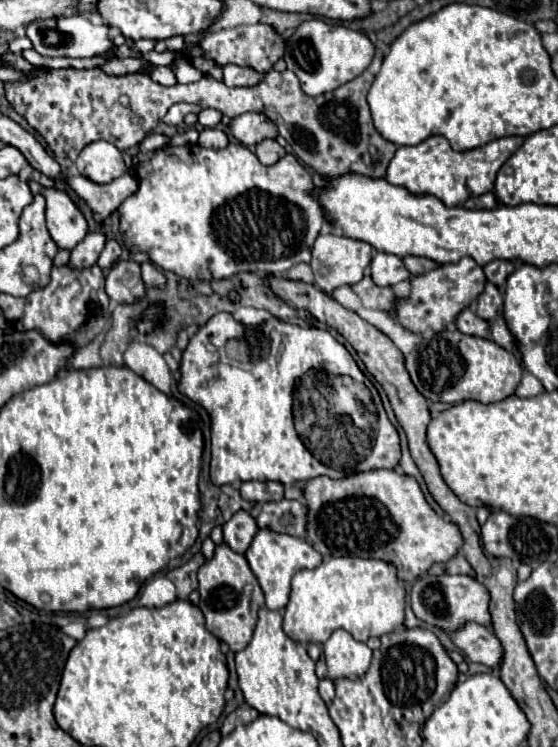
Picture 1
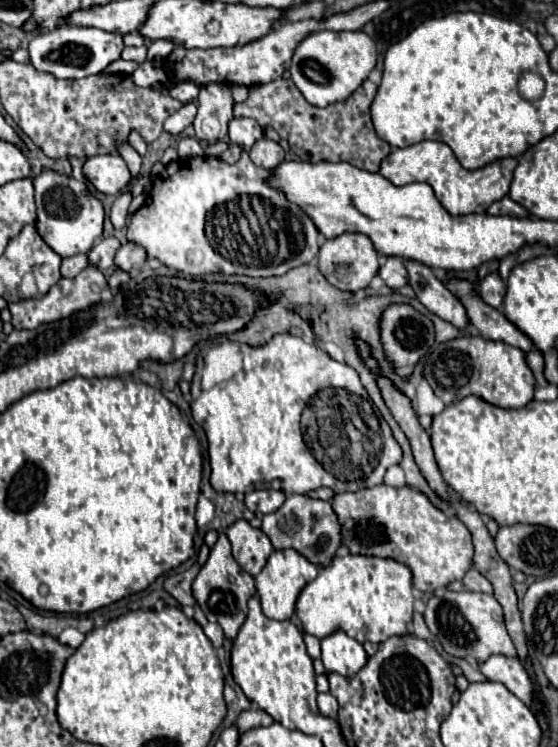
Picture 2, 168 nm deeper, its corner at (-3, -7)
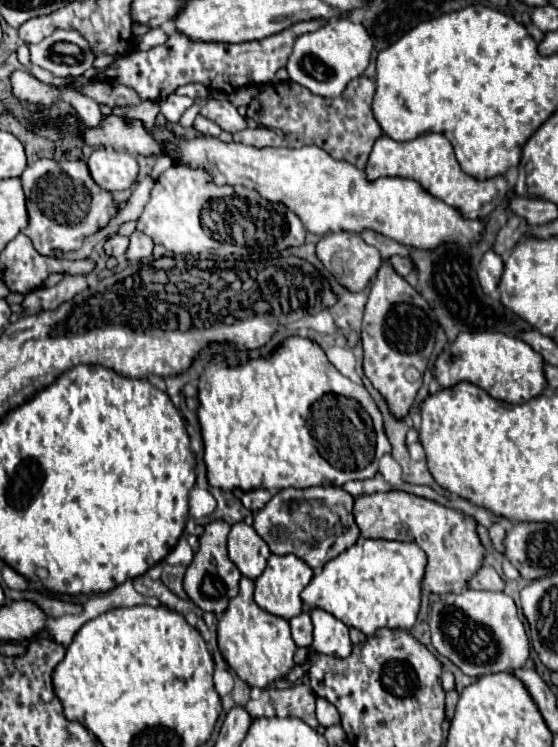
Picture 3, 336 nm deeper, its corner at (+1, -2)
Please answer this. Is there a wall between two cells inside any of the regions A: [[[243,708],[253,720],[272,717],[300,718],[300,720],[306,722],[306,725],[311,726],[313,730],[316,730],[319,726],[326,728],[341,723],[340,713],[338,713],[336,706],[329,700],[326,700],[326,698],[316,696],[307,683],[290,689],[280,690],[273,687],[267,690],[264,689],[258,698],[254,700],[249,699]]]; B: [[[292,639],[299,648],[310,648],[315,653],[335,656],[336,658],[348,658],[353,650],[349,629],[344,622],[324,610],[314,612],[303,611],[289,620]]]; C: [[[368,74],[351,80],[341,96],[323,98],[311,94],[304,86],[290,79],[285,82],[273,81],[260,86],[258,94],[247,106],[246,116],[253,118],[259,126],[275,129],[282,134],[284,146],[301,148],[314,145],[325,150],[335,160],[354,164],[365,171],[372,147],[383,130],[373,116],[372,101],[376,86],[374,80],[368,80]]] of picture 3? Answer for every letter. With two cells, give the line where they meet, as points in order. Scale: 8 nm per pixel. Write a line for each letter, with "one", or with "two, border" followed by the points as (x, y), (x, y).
A: two, border (317, 696), (314, 699), (314, 712), (320, 725)
B: two, border (311, 613), (310, 618), (313, 629), (310, 647)
C: one

